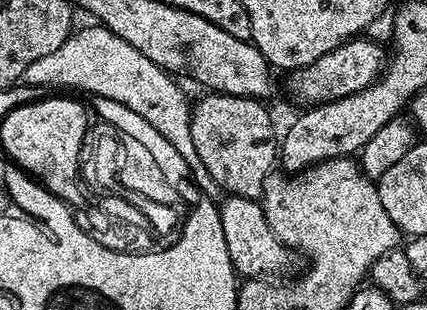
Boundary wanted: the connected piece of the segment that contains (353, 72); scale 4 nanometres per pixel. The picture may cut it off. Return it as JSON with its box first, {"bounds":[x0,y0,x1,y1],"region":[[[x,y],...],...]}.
{"bounds":[287,37,386,105],"region":[[[368,37],[349,39],[338,45],[326,57],[318,57],[314,65],[306,65],[302,69],[291,72],[287,76],[288,91],[296,99],[301,99],[304,105],[319,105],[332,103],[335,99],[350,97],[362,89],[366,89],[380,78],[386,67],[386,51]]]}

